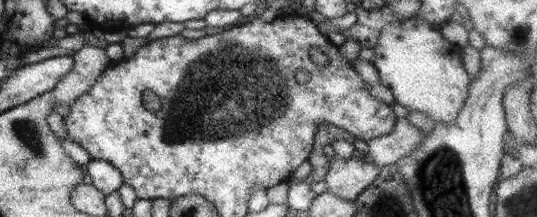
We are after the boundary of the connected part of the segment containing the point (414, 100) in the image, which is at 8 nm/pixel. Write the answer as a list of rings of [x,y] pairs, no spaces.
[[[416,17],[397,19],[393,23],[383,26],[377,36],[376,45],[372,48],[374,59],[371,65],[377,69],[379,83],[391,91],[394,103],[405,107],[407,111],[419,111],[429,117],[433,123],[453,123],[457,111],[461,109],[467,97],[467,85],[471,75],[463,68],[462,49],[451,45],[430,23],[416,19]]]

